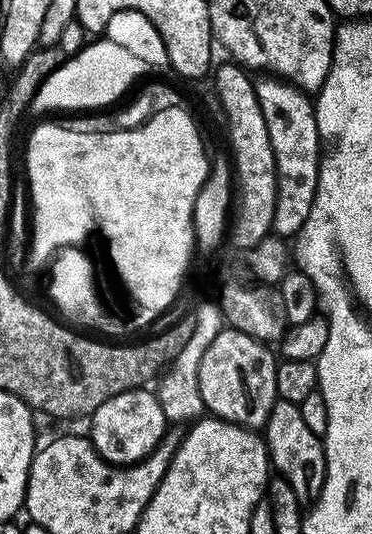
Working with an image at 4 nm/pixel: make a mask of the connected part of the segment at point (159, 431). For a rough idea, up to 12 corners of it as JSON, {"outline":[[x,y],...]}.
{"outline":[[156,391],[121,392],[91,413],[113,466],[155,451],[169,429]]}

